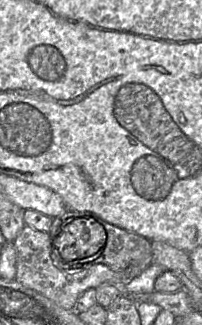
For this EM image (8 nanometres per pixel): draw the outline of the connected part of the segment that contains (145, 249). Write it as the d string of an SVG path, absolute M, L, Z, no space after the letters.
M99 217L92 218L104 227L107 242L103 254L89 266L105 264L121 277L121 282L129 283L152 264L152 247L147 238Z

